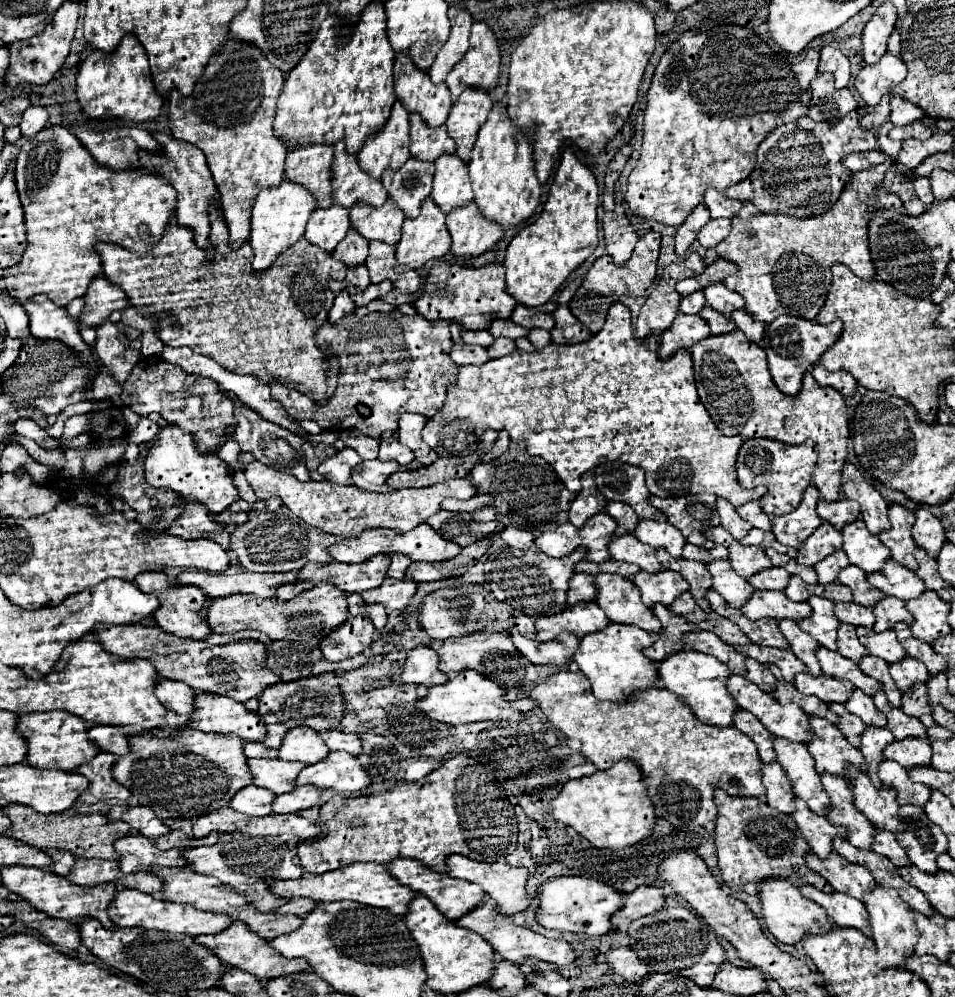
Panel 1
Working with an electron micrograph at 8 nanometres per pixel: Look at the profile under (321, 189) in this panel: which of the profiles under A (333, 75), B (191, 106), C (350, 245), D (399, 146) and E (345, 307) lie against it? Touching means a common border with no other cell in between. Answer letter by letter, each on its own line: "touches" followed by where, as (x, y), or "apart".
A: touches (312, 142)
B: touches (284, 164)
C: apart
D: apart
E: apart

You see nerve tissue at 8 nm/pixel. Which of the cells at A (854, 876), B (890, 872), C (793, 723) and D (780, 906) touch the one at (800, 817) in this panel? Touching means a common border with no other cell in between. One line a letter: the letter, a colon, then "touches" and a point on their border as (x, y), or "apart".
A: touches (819, 855)
B: touches (833, 837)
C: apart
D: apart

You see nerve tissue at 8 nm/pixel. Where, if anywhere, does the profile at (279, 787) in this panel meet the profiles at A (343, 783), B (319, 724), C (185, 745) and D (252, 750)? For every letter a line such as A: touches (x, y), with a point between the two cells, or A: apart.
A: touches (297, 775)
B: apart
C: touches (249, 770)
D: touches (262, 757)

